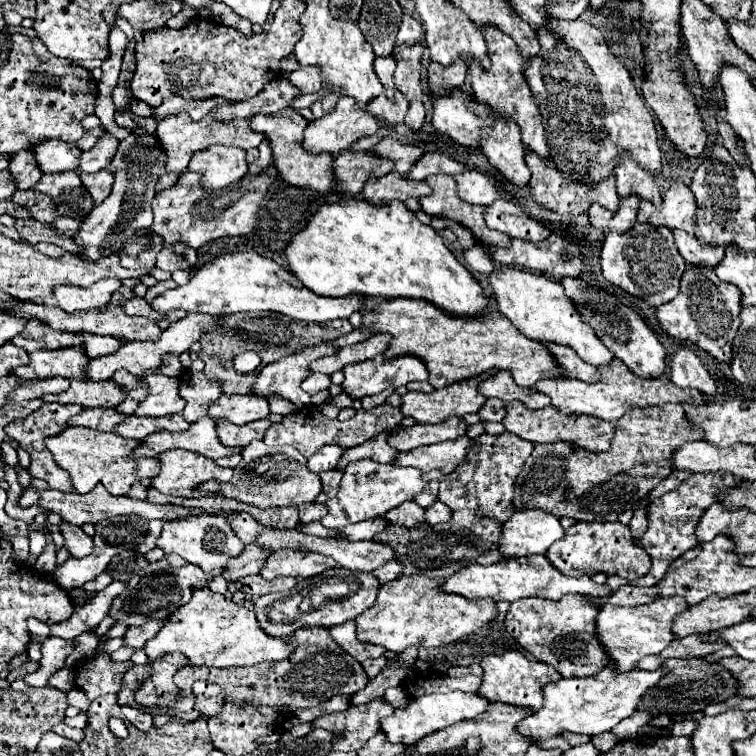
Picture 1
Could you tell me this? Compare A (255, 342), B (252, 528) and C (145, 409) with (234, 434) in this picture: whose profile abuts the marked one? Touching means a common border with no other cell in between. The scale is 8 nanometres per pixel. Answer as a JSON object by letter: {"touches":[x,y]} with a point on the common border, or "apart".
{"A":"apart","B":"apart","C":"apart"}

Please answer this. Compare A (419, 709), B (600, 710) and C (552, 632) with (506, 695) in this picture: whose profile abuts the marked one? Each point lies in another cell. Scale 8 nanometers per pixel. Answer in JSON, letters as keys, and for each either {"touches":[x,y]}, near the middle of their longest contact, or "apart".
{"A":{"touches":[483,697]},"B":{"touches":[541,695]},"C":{"touches":[542,662]}}

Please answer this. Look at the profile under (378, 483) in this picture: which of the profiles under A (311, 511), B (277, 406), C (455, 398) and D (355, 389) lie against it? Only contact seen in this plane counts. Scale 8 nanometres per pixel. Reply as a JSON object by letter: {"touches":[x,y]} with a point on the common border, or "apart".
{"A":{"touches":[326,511]},"B":"apart","C":"apart","D":"apart"}

